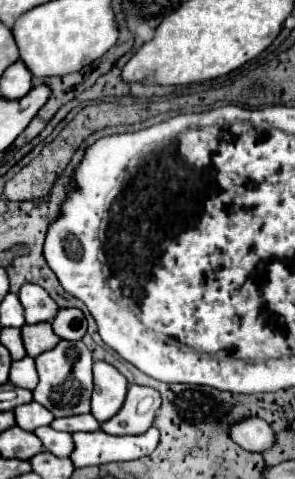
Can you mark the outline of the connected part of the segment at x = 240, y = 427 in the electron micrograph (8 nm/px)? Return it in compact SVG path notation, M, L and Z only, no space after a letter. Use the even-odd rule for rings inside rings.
M242 418L228 428L228 436L250 452L264 452L274 444L274 430L262 418Z

